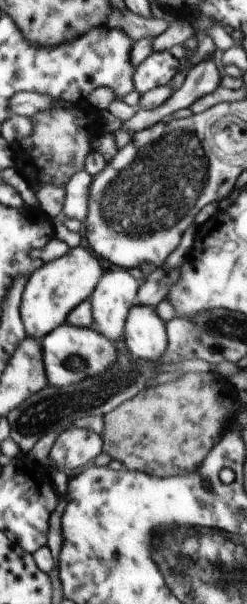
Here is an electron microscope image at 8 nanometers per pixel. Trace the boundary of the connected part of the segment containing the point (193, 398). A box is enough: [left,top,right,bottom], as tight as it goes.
[104,372,225,478]

